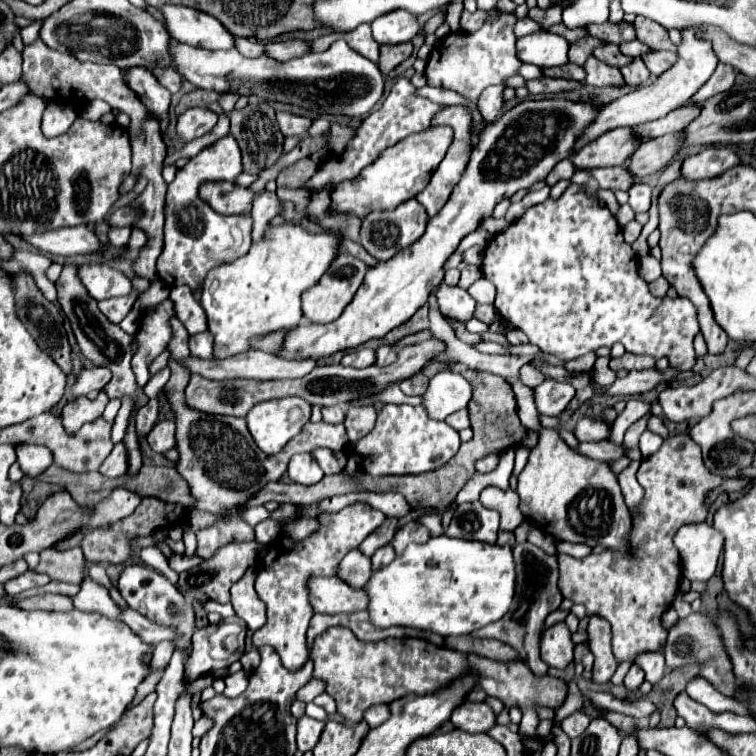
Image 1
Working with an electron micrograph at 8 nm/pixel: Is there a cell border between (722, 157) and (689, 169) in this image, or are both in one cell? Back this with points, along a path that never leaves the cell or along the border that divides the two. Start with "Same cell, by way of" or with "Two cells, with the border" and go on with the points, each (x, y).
Same cell, by way of (706, 157)

